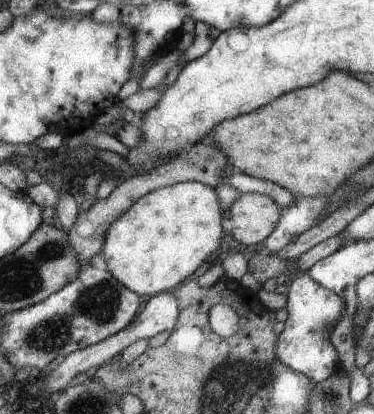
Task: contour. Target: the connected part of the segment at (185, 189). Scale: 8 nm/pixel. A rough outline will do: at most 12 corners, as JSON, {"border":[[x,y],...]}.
{"border":[[155,189],[108,228],[107,272],[174,291],[226,235],[216,190]]}

